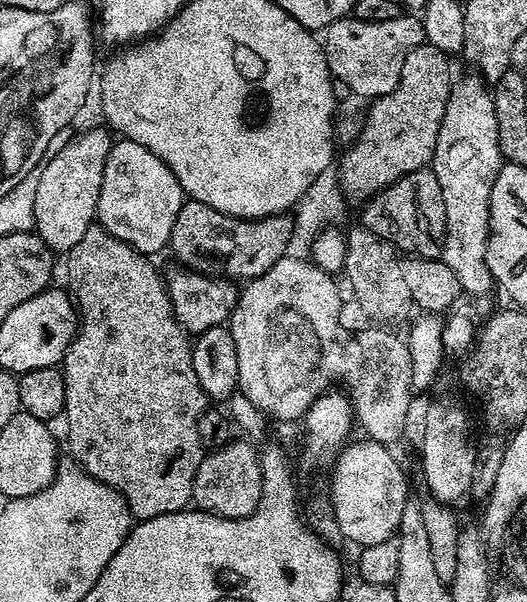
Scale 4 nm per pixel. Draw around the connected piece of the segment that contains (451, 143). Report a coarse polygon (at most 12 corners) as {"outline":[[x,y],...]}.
{"outline":[[479,75],[451,85],[430,167],[442,186],[442,259],[461,293],[486,266],[498,114]]}

